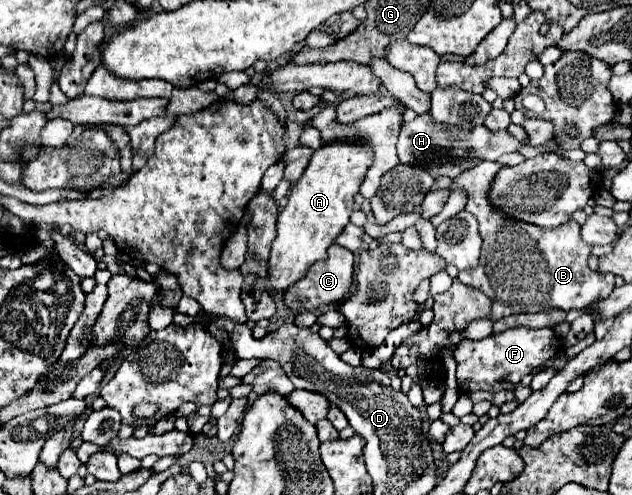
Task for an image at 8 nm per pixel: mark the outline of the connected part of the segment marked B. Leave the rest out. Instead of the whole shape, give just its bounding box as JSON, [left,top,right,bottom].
[451,161,615,319]

